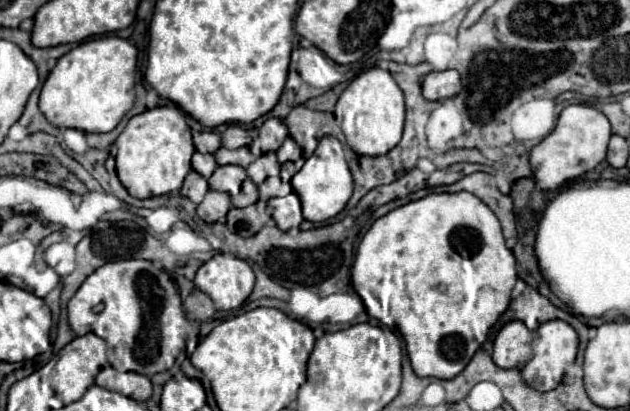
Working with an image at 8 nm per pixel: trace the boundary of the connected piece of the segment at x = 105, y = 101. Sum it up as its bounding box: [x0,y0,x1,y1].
[40,36,138,132]

